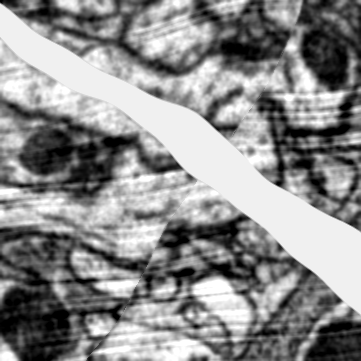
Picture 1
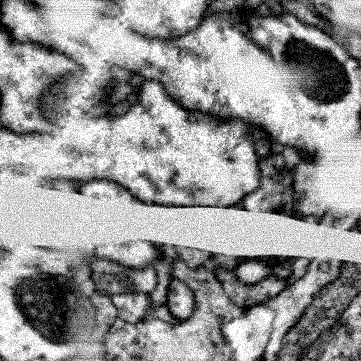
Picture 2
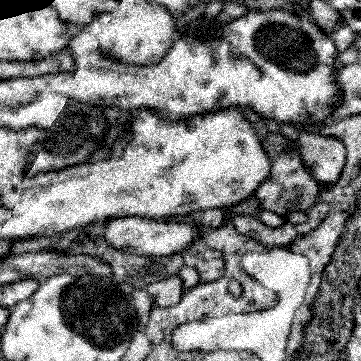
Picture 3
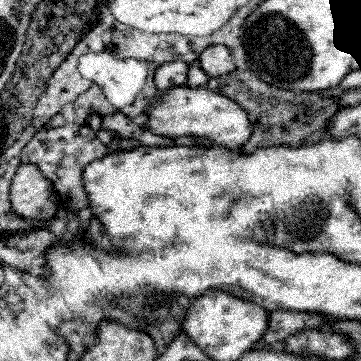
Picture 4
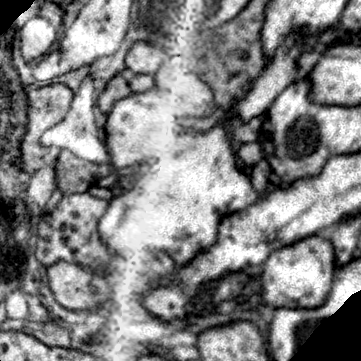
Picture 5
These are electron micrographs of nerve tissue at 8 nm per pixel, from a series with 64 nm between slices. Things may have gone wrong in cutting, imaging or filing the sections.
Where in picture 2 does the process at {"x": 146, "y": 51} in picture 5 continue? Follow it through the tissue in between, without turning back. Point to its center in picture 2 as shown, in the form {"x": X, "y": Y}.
{"x": 130, "y": 308}

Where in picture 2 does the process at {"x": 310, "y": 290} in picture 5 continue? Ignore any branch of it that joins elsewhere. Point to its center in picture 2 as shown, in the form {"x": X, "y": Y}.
{"x": 160, "y": 1}

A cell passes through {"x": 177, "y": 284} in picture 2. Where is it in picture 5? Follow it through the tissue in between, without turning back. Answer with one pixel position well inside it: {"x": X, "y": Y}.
{"x": 118, "y": 87}

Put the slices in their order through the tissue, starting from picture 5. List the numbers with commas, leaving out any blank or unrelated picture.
5, 4, 1, 3, 2

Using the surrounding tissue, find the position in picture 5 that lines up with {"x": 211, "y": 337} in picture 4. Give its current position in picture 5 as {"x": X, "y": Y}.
{"x": 298, "y": 289}

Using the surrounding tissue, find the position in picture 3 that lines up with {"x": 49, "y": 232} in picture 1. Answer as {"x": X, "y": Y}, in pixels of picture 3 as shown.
{"x": 87, "y": 218}

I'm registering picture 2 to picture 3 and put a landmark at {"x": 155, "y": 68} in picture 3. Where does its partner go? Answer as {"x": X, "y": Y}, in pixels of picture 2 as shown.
{"x": 181, "y": 42}

